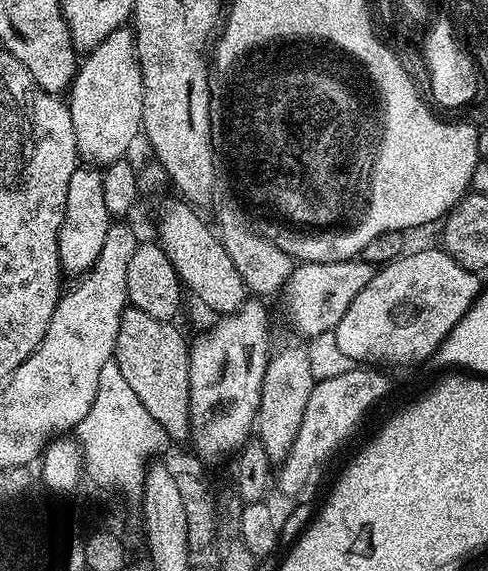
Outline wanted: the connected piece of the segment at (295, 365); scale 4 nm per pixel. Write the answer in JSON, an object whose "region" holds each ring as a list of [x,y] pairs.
{"region":[[[285,346],[272,351],[267,372],[261,385],[261,399],[255,423],[256,437],[263,444],[269,461],[280,464],[291,452],[295,436],[299,436],[299,424],[303,424],[303,412],[307,409],[307,396],[311,396],[315,379],[311,372],[308,349],[301,346]]]}

